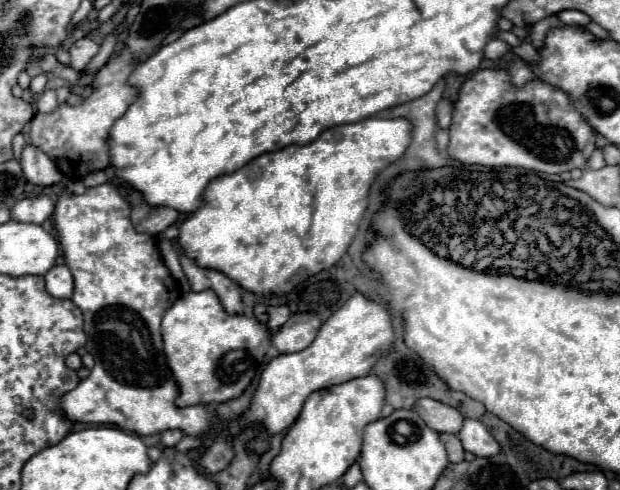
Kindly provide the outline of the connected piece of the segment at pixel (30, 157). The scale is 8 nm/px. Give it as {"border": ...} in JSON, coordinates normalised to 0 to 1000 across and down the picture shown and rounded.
{"border":[[[44,296],[37,304],[34,345],[47,373],[66,378],[66,382],[82,382],[85,373],[95,373],[102,365],[98,349],[85,337],[85,329],[53,296]]]}

